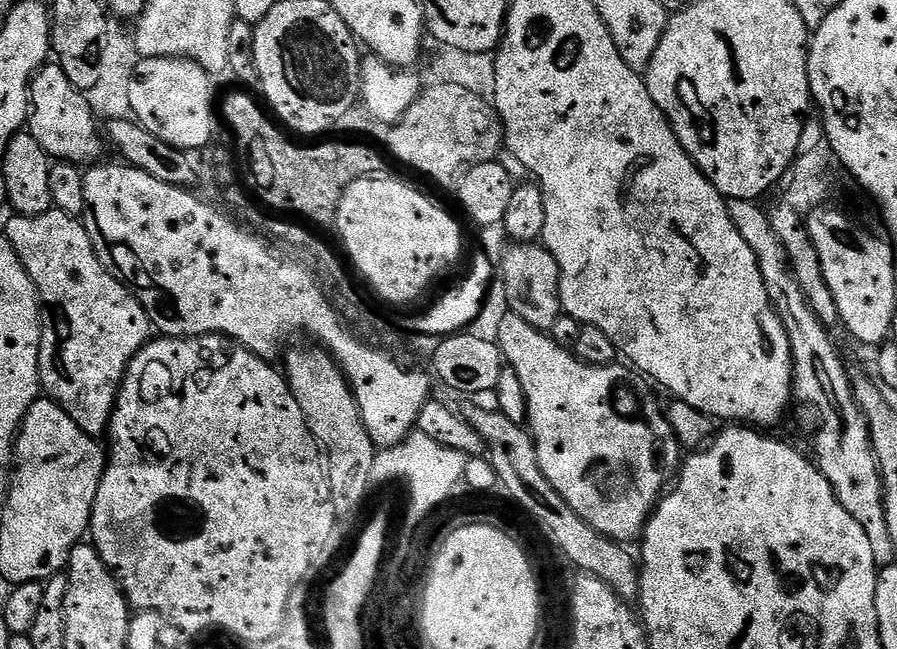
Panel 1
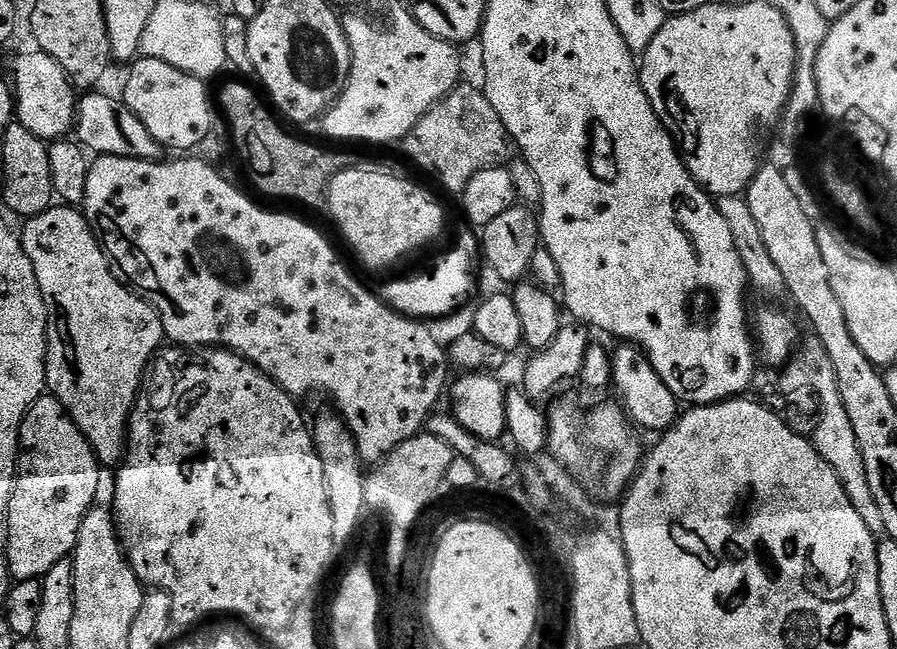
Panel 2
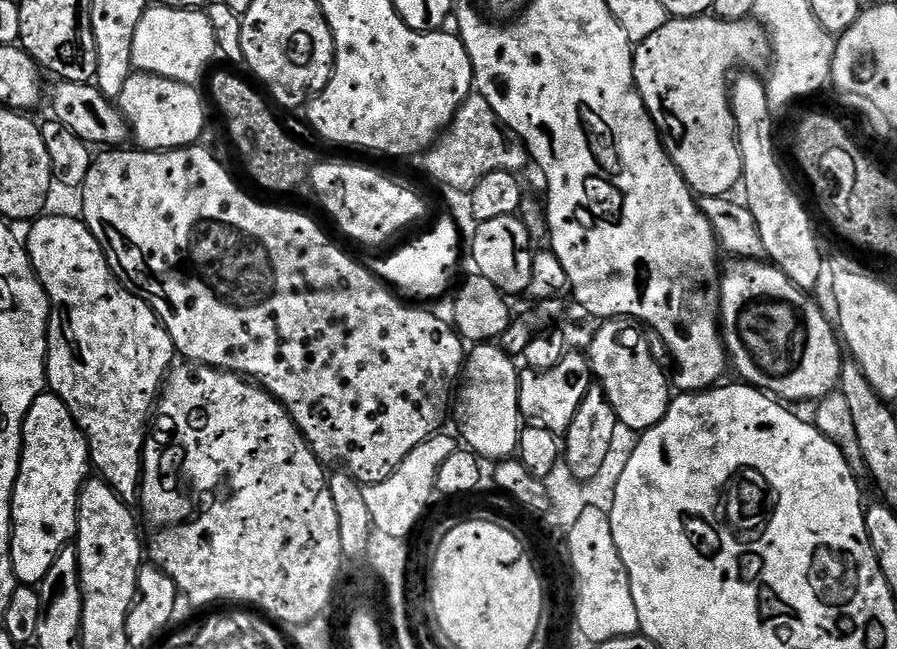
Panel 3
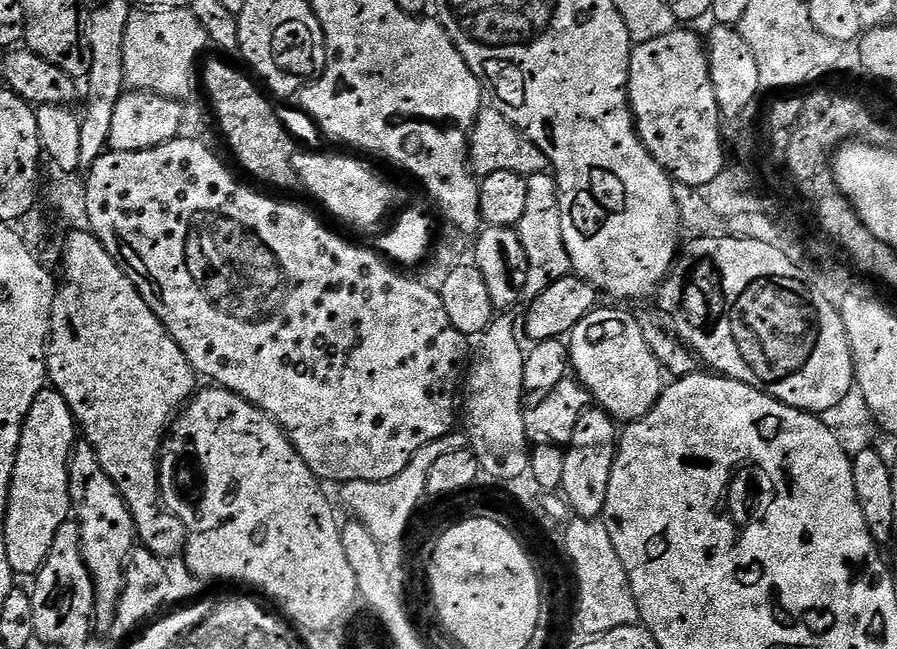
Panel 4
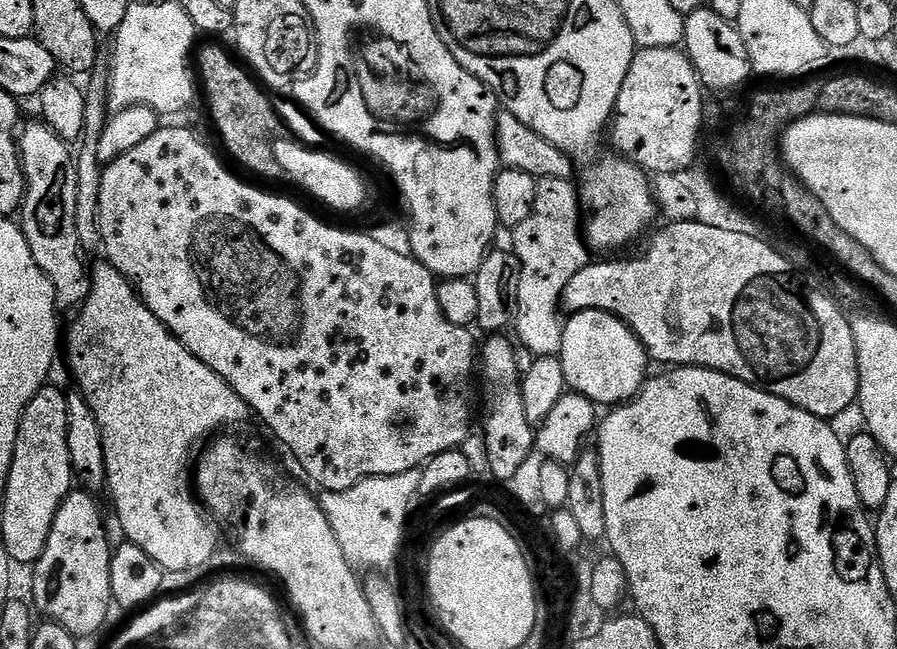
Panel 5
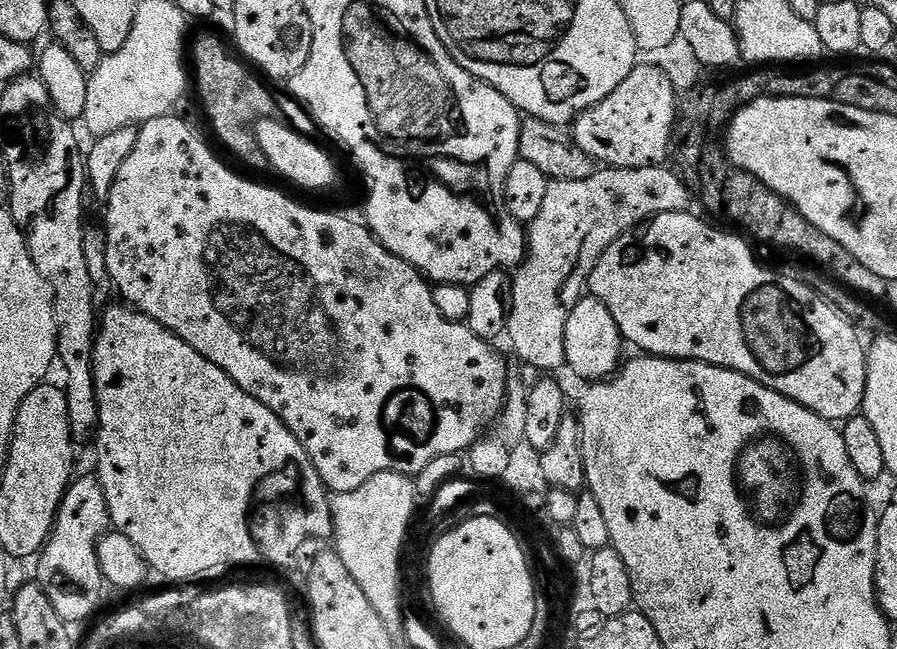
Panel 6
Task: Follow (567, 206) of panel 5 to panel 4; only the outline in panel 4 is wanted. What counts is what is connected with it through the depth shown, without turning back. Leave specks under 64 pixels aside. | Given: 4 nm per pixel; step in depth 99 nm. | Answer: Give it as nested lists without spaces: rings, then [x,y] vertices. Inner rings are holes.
[[[539,172],[526,178],[527,194],[525,213],[516,229],[523,249],[526,250],[528,272],[524,296],[527,299],[538,294],[560,277],[569,275],[571,264],[562,242],[560,196],[557,194],[556,177],[548,172]]]

